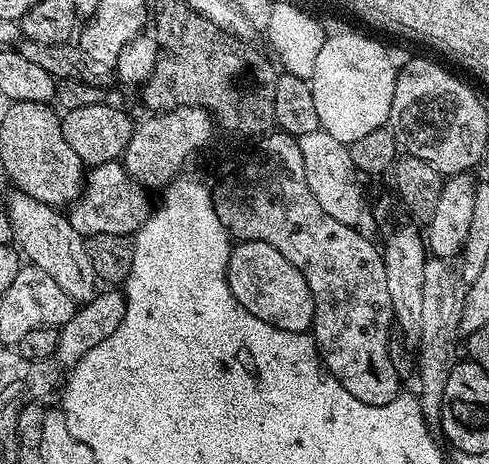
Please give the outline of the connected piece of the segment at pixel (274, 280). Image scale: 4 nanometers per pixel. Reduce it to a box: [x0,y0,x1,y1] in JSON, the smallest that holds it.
[227,244,313,334]

